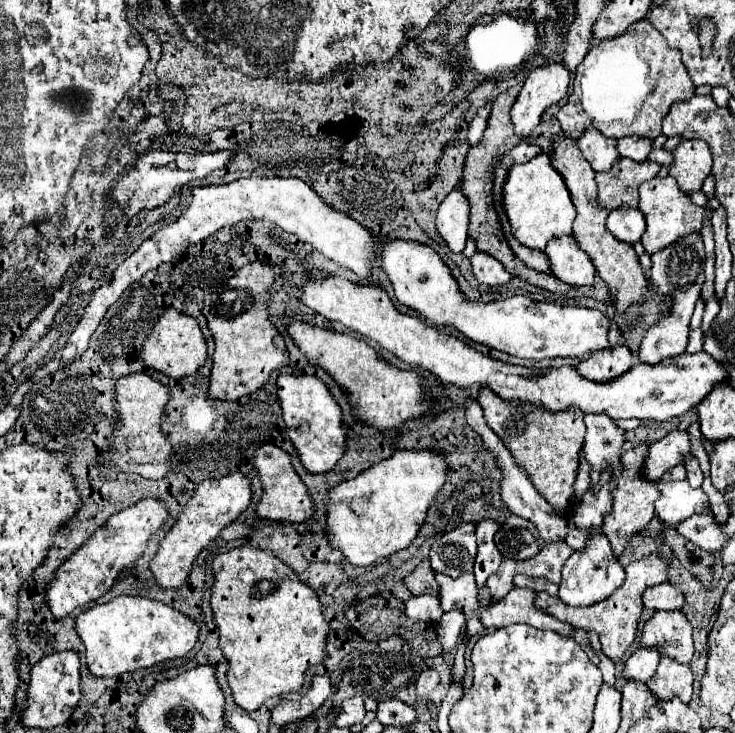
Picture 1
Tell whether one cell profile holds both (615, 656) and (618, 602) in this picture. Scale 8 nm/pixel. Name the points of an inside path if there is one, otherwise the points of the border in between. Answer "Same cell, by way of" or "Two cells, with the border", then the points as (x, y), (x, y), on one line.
Same cell, by way of (615, 652), (620, 608)

